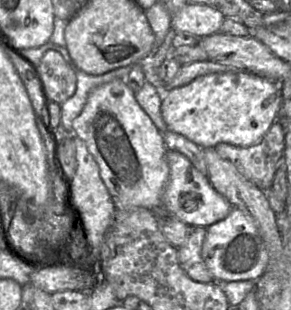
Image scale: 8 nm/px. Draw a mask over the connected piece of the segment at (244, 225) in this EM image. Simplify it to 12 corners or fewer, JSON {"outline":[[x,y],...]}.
{"outline":[[233,207],[207,228],[203,260],[215,282],[256,282],[269,254]]}

